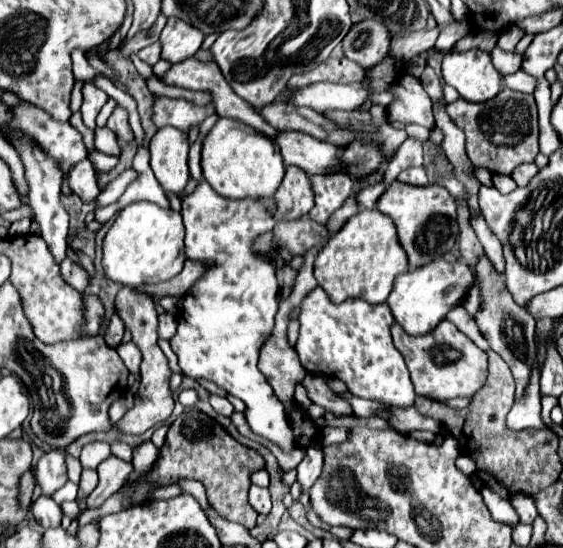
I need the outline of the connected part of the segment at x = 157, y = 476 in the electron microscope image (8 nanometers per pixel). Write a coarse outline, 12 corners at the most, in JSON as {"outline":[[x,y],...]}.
{"outline":[[199,409],[169,427],[145,479],[201,481],[223,519],[253,529],[261,453]]}

